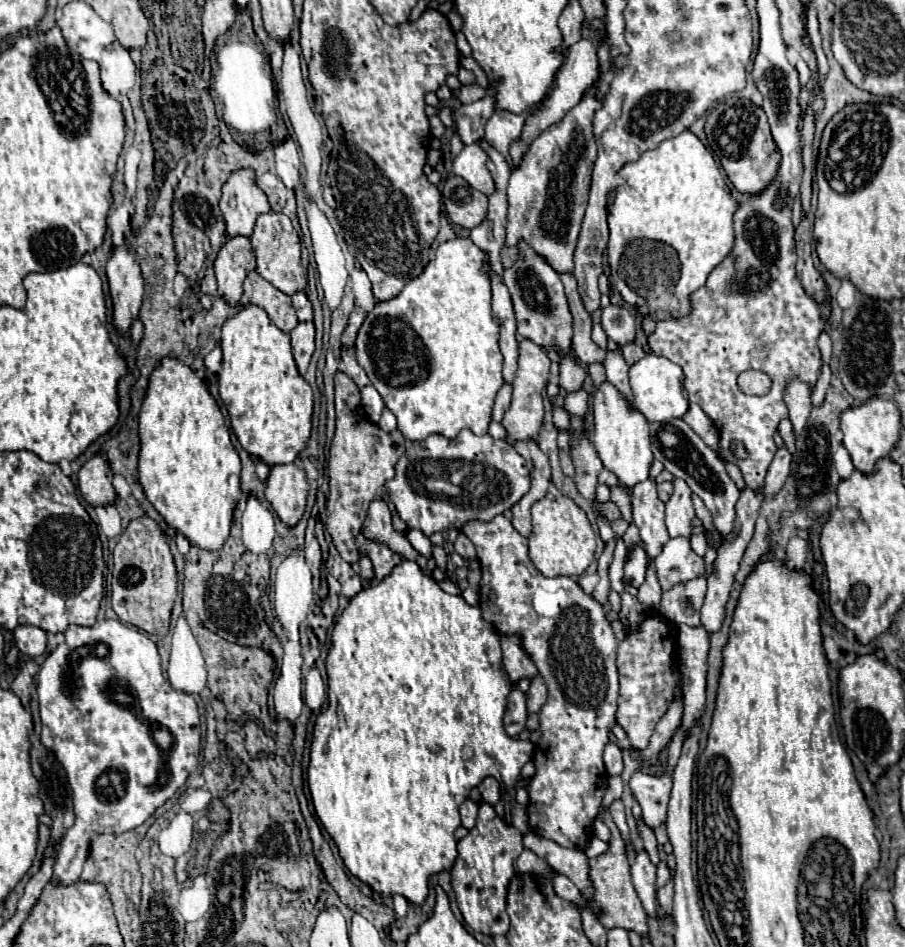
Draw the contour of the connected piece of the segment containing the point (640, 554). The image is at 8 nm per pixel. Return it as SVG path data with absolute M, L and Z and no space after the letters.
M638 543L632 551L630 551L630 557L624 565L624 579L632 585L632 587L640 587L644 583L644 575L646 575L646 567L648 565L648 557L646 557L646 551L644 547Z

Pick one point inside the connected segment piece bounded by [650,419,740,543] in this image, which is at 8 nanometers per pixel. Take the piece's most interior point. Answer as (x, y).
(684, 454)

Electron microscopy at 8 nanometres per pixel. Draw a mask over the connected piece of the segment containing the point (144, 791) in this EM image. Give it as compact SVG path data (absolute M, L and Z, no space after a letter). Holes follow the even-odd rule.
M106 619L102 623L96 623L92 627L80 627L70 625L66 629L66 641L52 651L44 665L38 671L38 699L40 699L40 717L42 717L42 745L52 749L58 761L62 763L70 787L74 791L74 813L76 823L66 833L62 843L56 851L54 861L54 873L52 883L58 883L62 887L72 885L80 879L82 865L86 861L86 851L90 837L96 833L96 829L106 829L106 833L124 833L130 829L136 829L142 825L160 805L164 805L188 779L188 775L198 767L198 751L200 751L200 715L196 709L196 701L192 695L174 691L170 683L162 675L160 655L156 645L142 633L136 631L130 625L124 625L114 619ZM96 643L104 643L108 647L108 655L104 659L96 657L94 653L82 655L82 647L90 647ZM110 685L122 685L128 689L134 699L138 701L136 707L122 707L108 699ZM156 721L158 725L166 727L172 735L172 745L168 753L158 747L158 743L152 737L150 723ZM166 771L166 783L164 787L158 787L158 775Z

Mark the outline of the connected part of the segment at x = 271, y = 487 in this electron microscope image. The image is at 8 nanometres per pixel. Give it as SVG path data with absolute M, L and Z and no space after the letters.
M290 463L272 467L268 483L266 483L266 499L274 513L286 527L294 527L304 515L308 497L308 481L306 473Z

